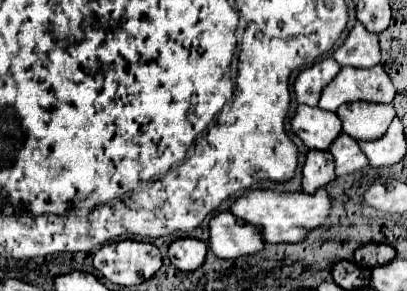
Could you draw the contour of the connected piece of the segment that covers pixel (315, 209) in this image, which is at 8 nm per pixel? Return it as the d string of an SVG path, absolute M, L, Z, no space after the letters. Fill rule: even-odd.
M323 188L317 190L317 194L305 194L305 192L281 194L281 192L273 192L273 190L253 190L235 202L231 212L237 218L243 218L245 222L263 226L265 242L269 242L269 244L295 244L295 242L305 240L311 230L325 224L325 220L329 218L331 206L333 206L331 198Z

